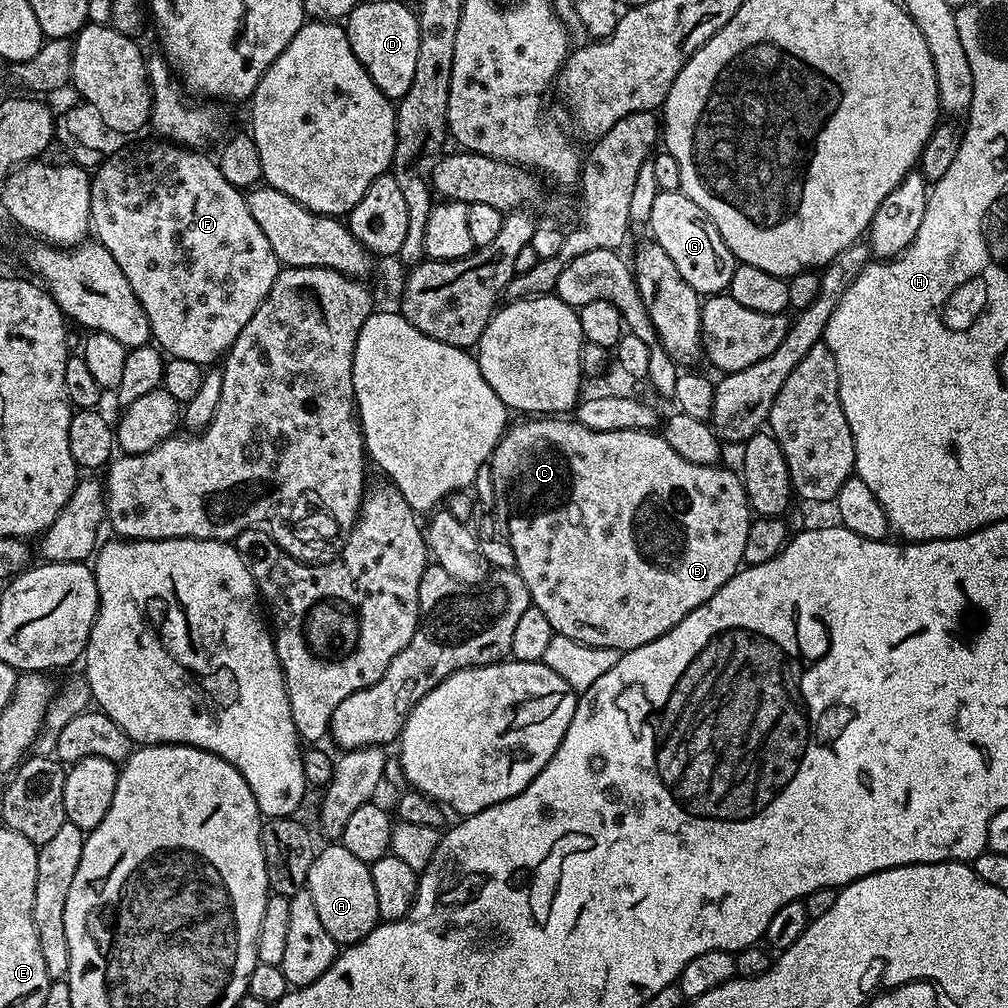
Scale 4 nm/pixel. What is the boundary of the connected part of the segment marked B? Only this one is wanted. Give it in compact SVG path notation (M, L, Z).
M530 418L528 422L522 424L513 423L511 427L505 431L504 435L501 436L500 441L496 444L496 449L492 451L492 459L490 461L490 472L492 468L492 484L491 487L495 490L501 490L504 483L507 483L508 477L512 476L519 465L521 465L522 460L530 454L530 450L541 448L541 445L555 444L557 448L562 448L564 452L574 456L574 471L576 472L576 487L577 492L572 496L569 496L565 508L563 510L558 509L557 512L552 513L552 515L537 517L531 522L528 520L516 520L512 524L511 529L506 533L506 539L510 542L510 546L514 550L514 562L516 563L515 570L522 578L522 582L526 582L526 590L528 591L528 599L530 601L531 607L542 610L542 614L546 614L546 618L550 622L553 633L557 636L565 636L566 638L574 638L578 642L583 644L589 644L590 646L602 646L603 648L617 648L619 652L626 653L631 650L631 648L637 648L638 646L646 646L650 642L654 642L662 634L669 632L674 626L678 626L678 622L682 622L682 618L686 618L695 608L702 606L716 593L716 591L721 588L725 582L727 582L730 577L739 572L743 560L743 550L746 547L746 536L747 532L751 528L751 524L754 519L754 513L751 508L748 507L748 495L744 492L744 481L735 471L731 472L730 469L724 468L725 466L717 466L711 464L710 466L698 466L694 462L686 462L686 458L682 458L682 454L678 454L678 450L673 450L667 442L664 441L663 435L657 434L652 430L645 430L642 428L635 428L634 430L606 430L605 432L599 432L598 430L590 430L586 426L577 424L575 419L572 418Z

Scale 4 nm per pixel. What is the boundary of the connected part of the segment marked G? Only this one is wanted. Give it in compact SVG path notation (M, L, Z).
M662 192L654 198L647 227L652 228L651 239L666 250L671 261L678 266L678 271L686 282L699 294L720 294L725 291L737 266L737 259L732 251L722 242L718 226L690 199L685 192Z

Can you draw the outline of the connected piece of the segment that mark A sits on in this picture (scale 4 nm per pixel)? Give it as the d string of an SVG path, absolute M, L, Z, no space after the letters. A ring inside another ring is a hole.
M339 842L325 843L325 848L315 853L310 866L306 891L314 898L314 910L318 910L318 919L326 926L326 934L334 938L337 945L357 944L370 930L381 923L378 914L378 897L374 891L374 882L370 879L372 869L362 858L354 858Z

